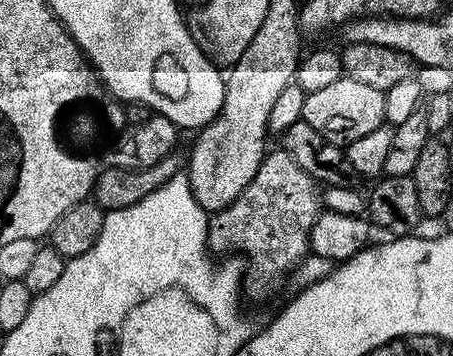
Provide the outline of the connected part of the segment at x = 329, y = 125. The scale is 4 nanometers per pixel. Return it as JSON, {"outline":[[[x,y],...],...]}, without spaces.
{"outline":[[[342,76],[328,87],[305,96],[302,119],[326,141],[345,147],[385,124],[384,94],[374,87],[366,87],[366,83]]]}

